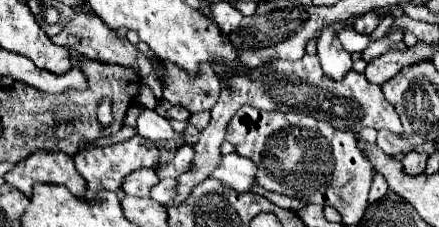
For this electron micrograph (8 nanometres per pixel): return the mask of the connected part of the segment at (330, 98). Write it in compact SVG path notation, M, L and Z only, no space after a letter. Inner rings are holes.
M305 54L301 60L297 62L285 62L285 60L273 60L267 62L263 66L257 66L255 70L247 72L247 74L233 74L223 86L221 86L221 94L217 104L211 108L211 122L207 128L201 130L199 142L193 146L195 148L195 158L191 162L191 168L187 172L183 172L181 176L177 176L177 196L173 198L169 206L179 206L187 200L189 192L201 182L205 180L211 170L217 166L217 160L221 158L221 150L219 146L225 140L225 128L229 124L229 120L233 118L233 112L237 112L237 108L241 104L253 104L255 108L261 110L279 110L279 112L297 112L297 114L305 114L305 116L313 116L319 120L329 122L333 128L341 128L341 130L351 130L355 134L359 134L365 126L371 126L375 130L391 130L395 134L401 134L401 122L399 116L395 112L395 108L383 98L383 92L377 84L367 82L365 74L359 74L355 70L347 72L343 76L341 82L329 80L319 66L319 58L317 56L309 56Z

